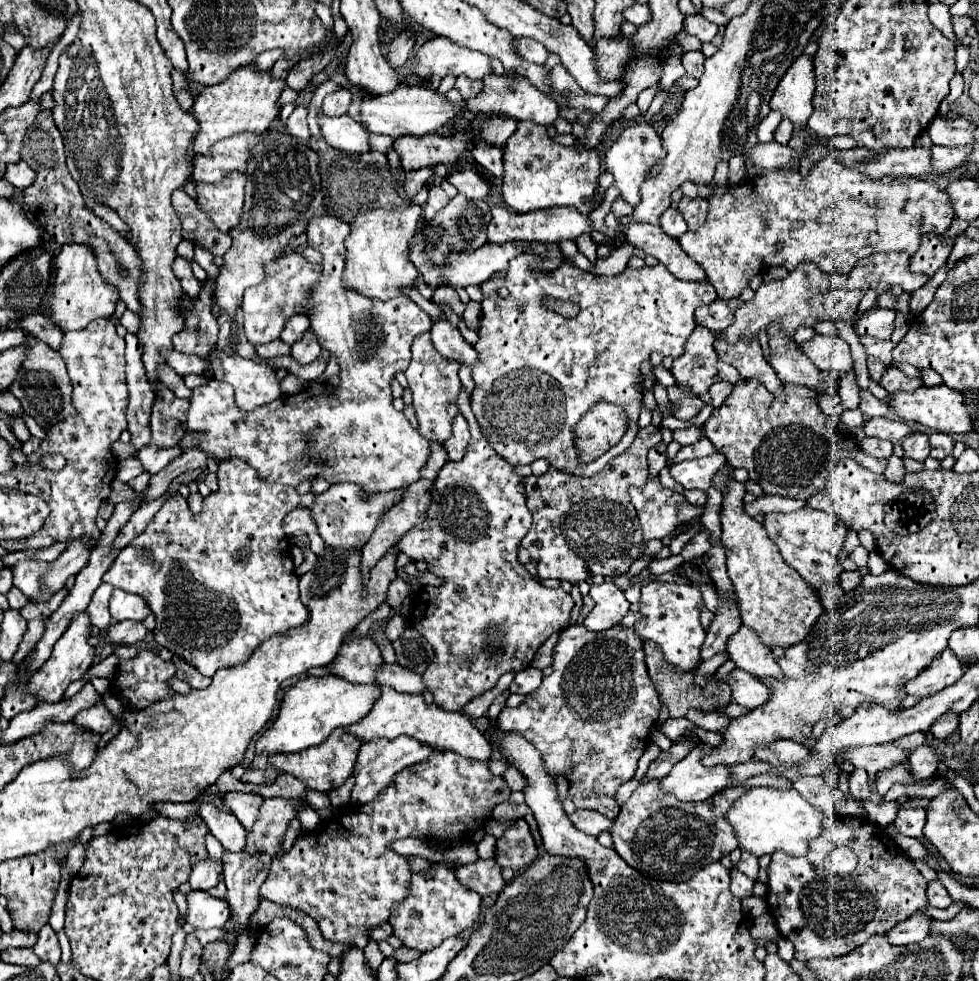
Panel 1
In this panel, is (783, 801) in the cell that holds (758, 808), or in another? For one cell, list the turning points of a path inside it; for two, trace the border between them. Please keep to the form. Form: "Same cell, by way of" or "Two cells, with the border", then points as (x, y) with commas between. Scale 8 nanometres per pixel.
Same cell, by way of (771, 806)

